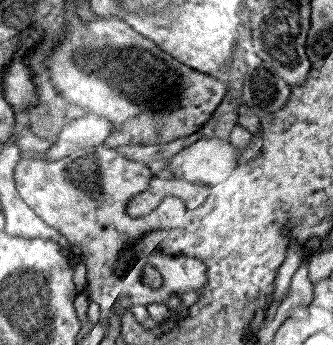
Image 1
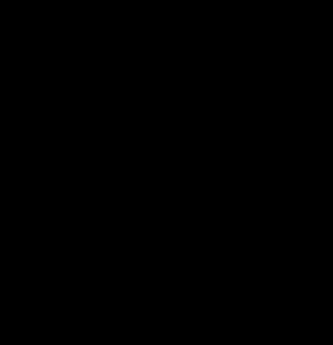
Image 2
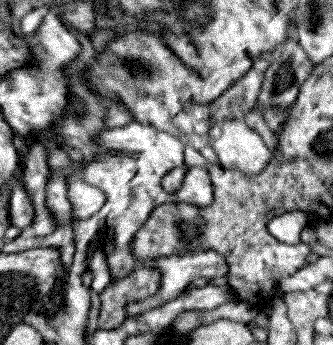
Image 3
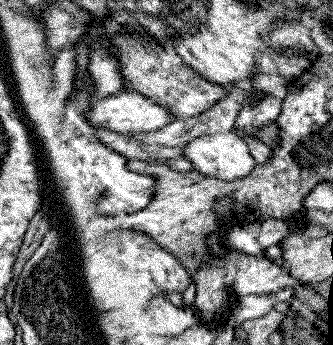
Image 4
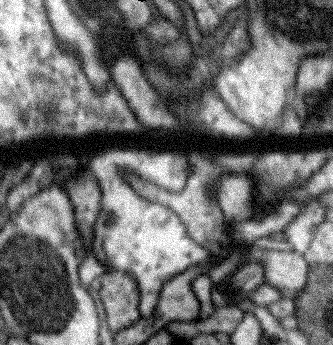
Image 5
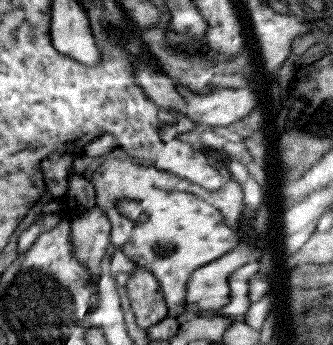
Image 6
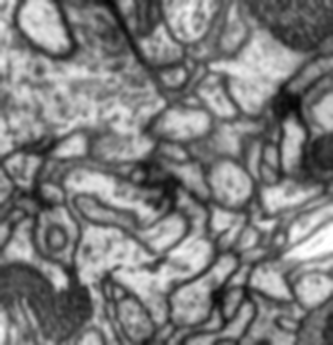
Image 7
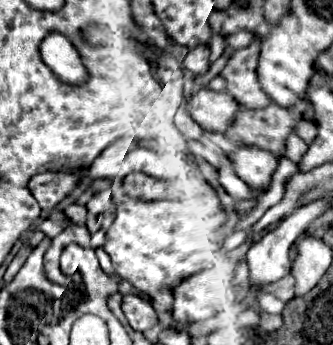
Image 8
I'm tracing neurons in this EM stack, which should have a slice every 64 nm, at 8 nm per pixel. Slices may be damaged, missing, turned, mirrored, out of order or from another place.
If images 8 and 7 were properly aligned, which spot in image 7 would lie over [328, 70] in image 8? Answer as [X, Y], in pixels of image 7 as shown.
[302, 103]

